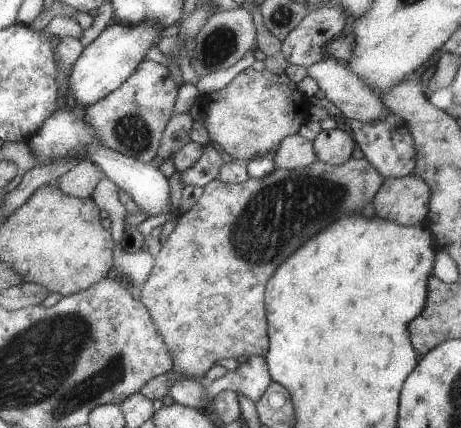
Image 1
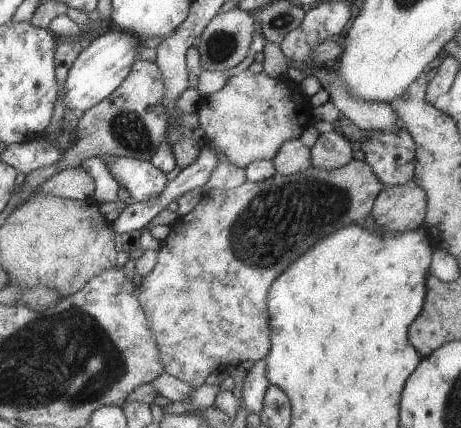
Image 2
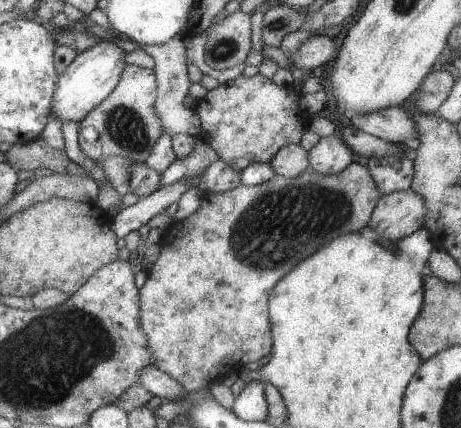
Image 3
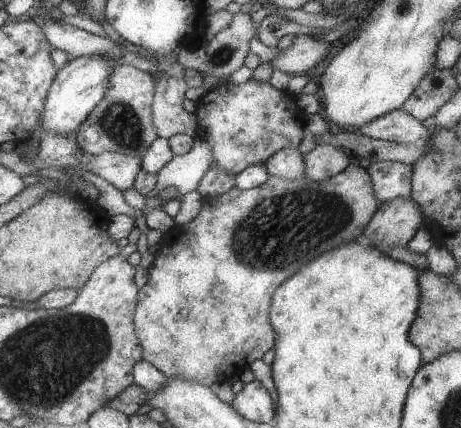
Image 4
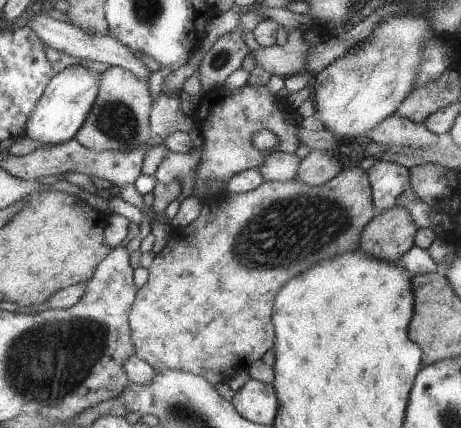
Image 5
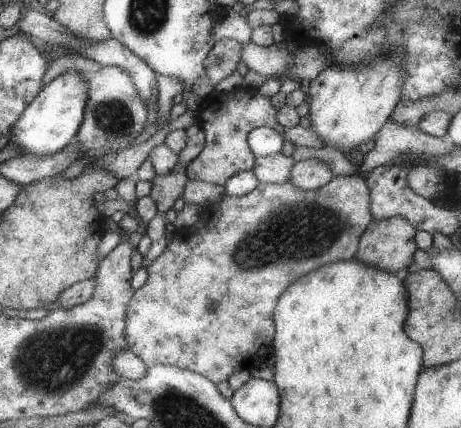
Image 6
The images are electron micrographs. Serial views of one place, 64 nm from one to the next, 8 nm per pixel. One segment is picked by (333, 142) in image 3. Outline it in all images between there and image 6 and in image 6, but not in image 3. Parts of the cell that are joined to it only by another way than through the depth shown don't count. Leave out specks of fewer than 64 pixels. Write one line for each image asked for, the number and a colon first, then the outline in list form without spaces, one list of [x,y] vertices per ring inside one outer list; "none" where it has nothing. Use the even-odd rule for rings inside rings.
4: [[[317,144],[315,150],[311,150],[307,156],[307,172],[305,176],[309,176],[311,180],[323,182],[327,178],[333,178],[337,174],[341,174],[347,166],[351,166],[351,158],[335,146],[323,146]]]
5: [[[311,150],[311,154],[301,162],[297,180],[307,182],[309,186],[323,186],[335,176],[343,172],[343,164],[335,156],[335,152],[323,152],[323,150]]]
6: [[[305,160],[305,162],[297,162],[291,174],[291,180],[297,188],[301,190],[319,190],[325,188],[329,182],[333,182],[333,170],[329,168],[327,162],[321,160]]]

